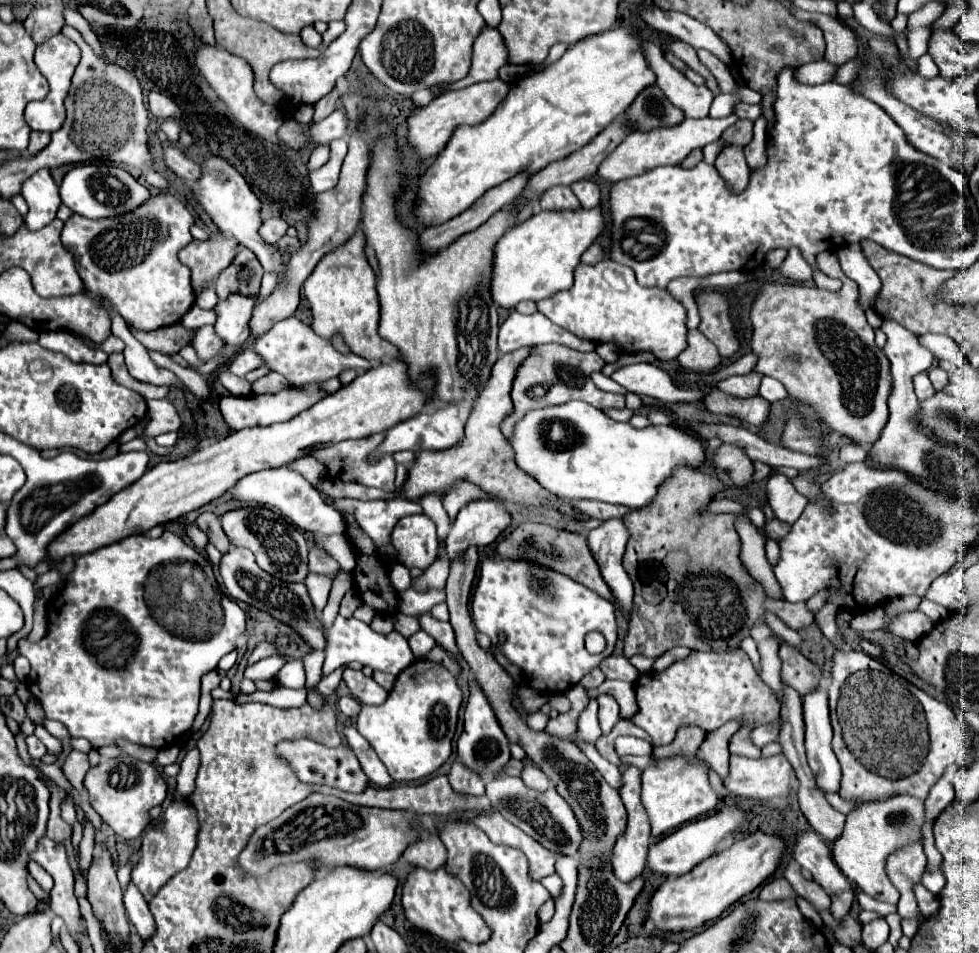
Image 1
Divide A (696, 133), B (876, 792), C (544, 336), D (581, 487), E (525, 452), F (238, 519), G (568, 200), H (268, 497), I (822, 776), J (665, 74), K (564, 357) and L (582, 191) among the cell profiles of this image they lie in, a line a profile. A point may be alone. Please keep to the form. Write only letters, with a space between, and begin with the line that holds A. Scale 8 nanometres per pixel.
A
B
C
D E
F
G
H
I
J
K
L

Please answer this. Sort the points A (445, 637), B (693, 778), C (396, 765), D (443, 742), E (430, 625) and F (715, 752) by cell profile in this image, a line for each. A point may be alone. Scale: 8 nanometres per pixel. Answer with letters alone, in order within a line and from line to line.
A E
B
C D
F

